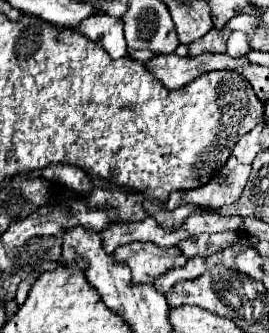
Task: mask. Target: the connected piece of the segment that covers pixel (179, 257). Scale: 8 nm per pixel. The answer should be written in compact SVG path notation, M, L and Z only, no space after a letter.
M142 241L118 247L114 251L114 259L130 267L132 285L152 283L160 273L166 273L172 267L182 267L188 261L176 245L160 247L156 243L142 243Z

